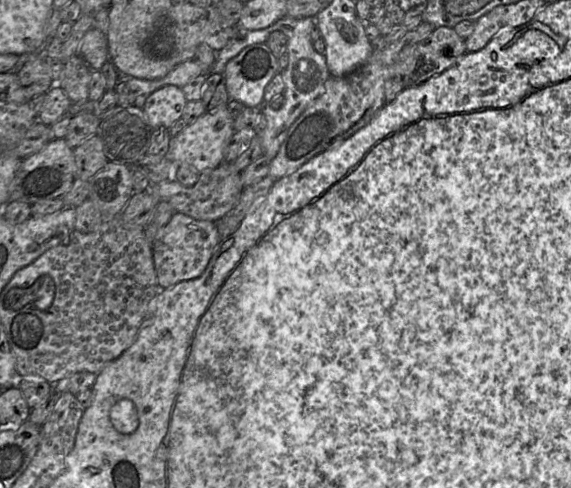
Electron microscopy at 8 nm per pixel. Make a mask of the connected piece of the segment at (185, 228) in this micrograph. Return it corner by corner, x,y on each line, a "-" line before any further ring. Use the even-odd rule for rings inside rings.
175,212
152,243
153,262
160,290
199,277
220,242
221,236
215,222
197,220

